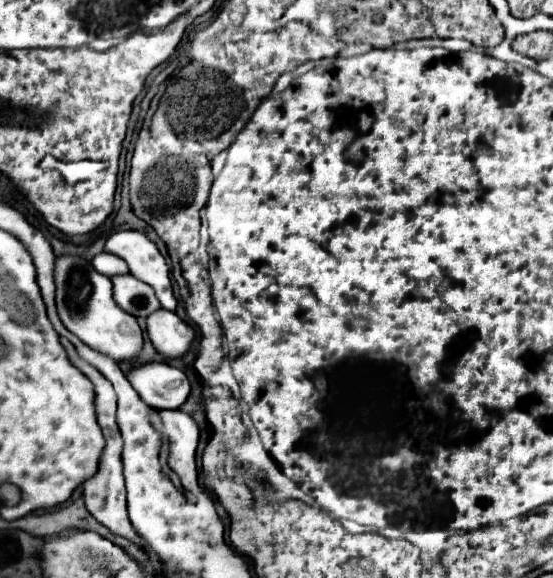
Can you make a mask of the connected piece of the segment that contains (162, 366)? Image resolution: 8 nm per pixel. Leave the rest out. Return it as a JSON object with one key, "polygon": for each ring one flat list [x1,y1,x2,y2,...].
{"polygon":[[147,362,127,372,127,380,141,400,151,408,179,408,189,392,189,380,183,370,167,362]]}

